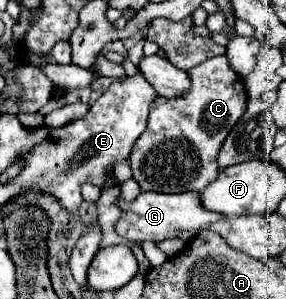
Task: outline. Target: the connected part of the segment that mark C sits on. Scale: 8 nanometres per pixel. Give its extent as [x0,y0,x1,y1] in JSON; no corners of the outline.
[129,55,247,193]

